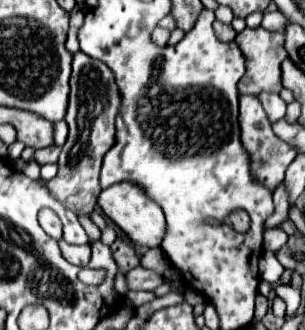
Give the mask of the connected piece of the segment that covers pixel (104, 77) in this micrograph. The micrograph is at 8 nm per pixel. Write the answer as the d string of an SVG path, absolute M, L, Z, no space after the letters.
M85 53L73 55L73 73L71 73L71 95L65 121L69 125L67 141L61 149L59 157L59 173L55 179L47 181L53 195L57 195L65 207L83 213L91 213L97 205L97 197L101 193L99 171L101 161L109 147L115 141L115 115L121 105L121 95L117 91L111 69Z

